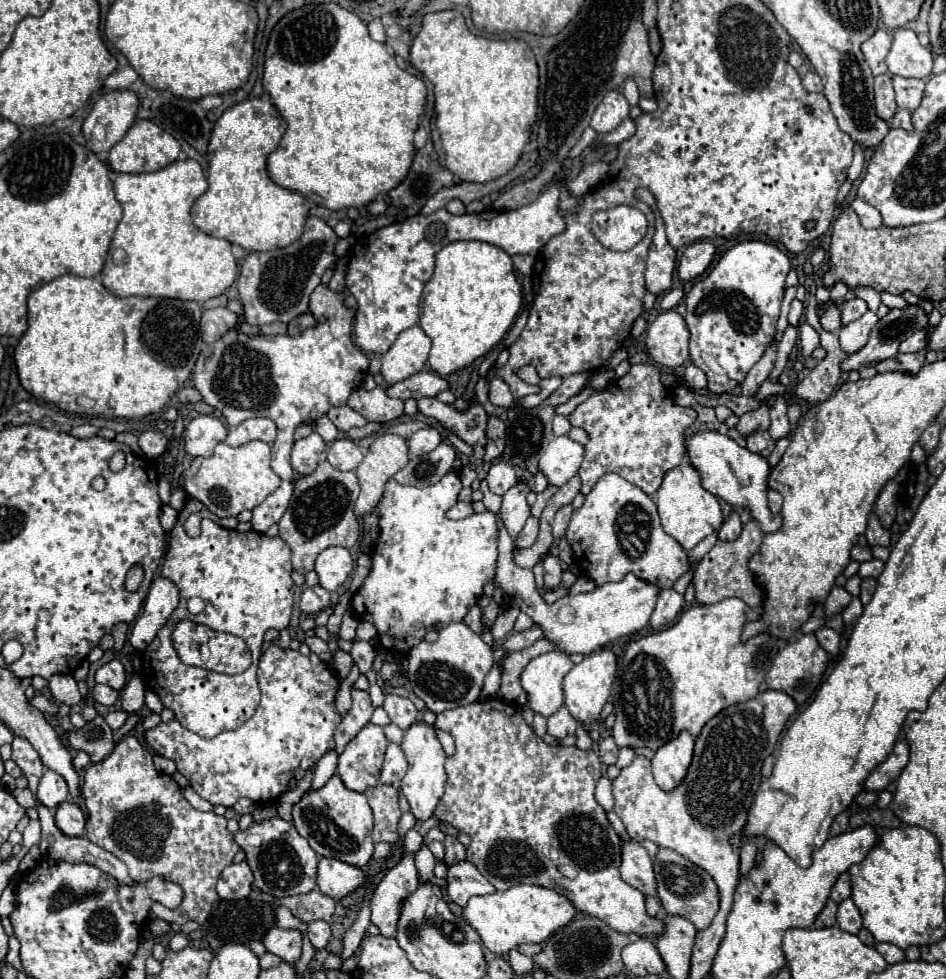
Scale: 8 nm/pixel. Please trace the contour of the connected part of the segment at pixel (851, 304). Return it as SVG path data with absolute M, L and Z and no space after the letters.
M854 297L854 299L850 299L850 301L846 301L846 303L842 305L842 323L848 325L848 323L856 321L858 317L862 317L866 311L868 311L866 301Z

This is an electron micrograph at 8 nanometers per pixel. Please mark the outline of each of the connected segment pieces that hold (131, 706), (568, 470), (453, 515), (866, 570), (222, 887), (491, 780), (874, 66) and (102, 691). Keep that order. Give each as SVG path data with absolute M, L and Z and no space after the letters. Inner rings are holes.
M134 673L122 693L122 709L128 713L134 713L142 705L144 705L144 683L142 683L140 675Z
M560 435L548 443L540 457L538 469L548 477L548 483L560 487L578 473L582 459L584 445L572 441L568 435Z
M458 501L456 505L452 505L452 507L446 511L446 515L448 515L450 519L464 519L464 517L468 517L468 515L472 515L472 513L474 513L472 505L470 505L470 503L464 503L464 501Z
M872 559L872 561L860 565L858 575L860 575L860 577L878 577L878 575L882 573L882 569L884 569L884 563L878 561L878 559Z
M232 863L228 865L220 879L218 879L218 895L222 899L244 899L250 895L252 891L252 871L248 867L248 863Z
M500 699L476 701L442 711L434 727L450 733L456 743L456 753L446 759L446 791L434 815L472 839L466 859L472 861L498 891L522 883L542 885L554 891L560 887L560 893L564 893L578 911L602 919L620 933L654 935L654 939L664 933L664 921L646 913L644 895L622 881L618 873L620 839L606 819L606 811L594 799L594 787L602 777L602 763L592 749L582 751L578 747L546 745L526 725L520 709Z
M876 29L876 33L862 43L864 59L870 65L874 75L882 75L882 73L888 71L886 63L884 63L884 57L886 57L890 45L892 45L892 35L884 29Z
M96 683L94 689L92 689L92 697L100 705L114 705L116 699L118 699L118 691L112 689L112 687L108 687L108 685L98 685Z

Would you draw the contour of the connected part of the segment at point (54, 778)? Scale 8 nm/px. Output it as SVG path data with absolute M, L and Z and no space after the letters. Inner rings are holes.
M46 769L44 775L40 777L40 783L38 783L36 801L48 809L54 809L60 803L68 801L68 785L66 785L64 777Z

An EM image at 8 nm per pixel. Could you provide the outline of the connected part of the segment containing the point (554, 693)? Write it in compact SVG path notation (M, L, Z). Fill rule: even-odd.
M556 649L534 657L522 671L520 683L528 695L528 705L544 717L554 715L562 705L562 679L574 667L570 657Z

